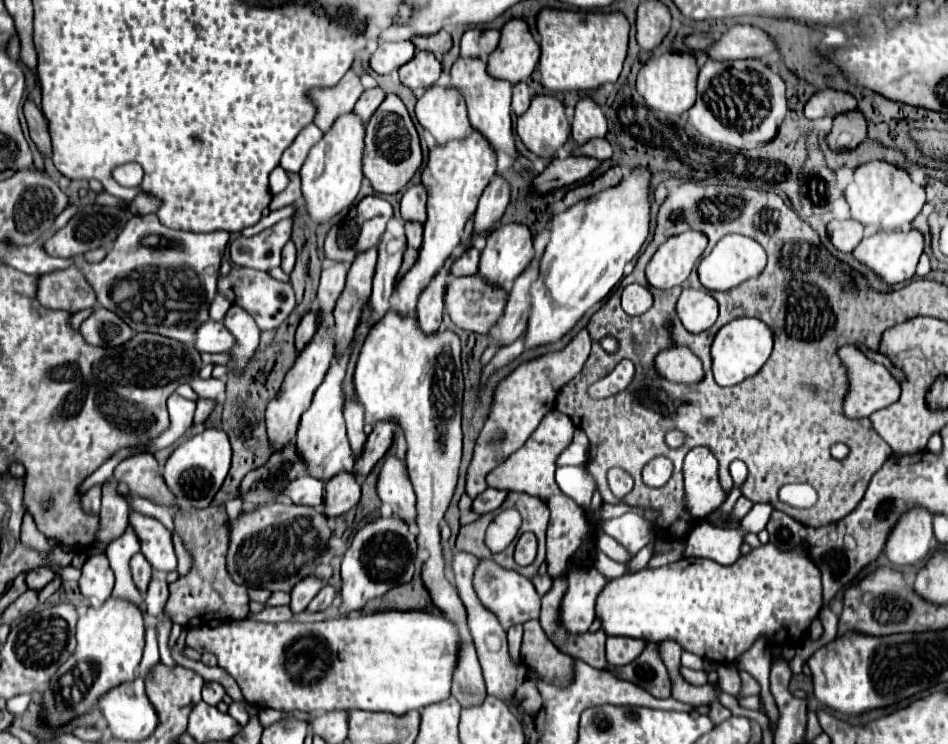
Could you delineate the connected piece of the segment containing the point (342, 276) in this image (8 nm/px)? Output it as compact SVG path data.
M332 263L330 267L326 267L322 271L322 279L320 279L320 289L318 289L318 313L320 313L320 323L322 325L334 325L334 317L332 317L332 309L334 303L338 299L338 295L344 289L346 283L346 273L348 273L348 265L346 263Z

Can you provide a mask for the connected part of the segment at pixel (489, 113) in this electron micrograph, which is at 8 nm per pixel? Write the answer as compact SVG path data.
M458 57L458 61L452 65L450 81L444 87L458 89L458 93L462 93L468 105L468 117L472 129L482 133L482 137L490 143L494 153L506 153L510 159L518 157L518 151L514 147L514 135L512 135L512 111L510 111L512 87L508 81L494 81L486 73L486 61L482 59Z

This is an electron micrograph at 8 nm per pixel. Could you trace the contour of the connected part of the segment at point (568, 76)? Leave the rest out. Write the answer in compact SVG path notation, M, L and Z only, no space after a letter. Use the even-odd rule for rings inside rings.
M544 9L538 15L538 33L542 37L540 47L540 83L546 87L550 93L560 93L560 91L582 91L582 93L592 93L604 83L616 83L622 71L622 63L626 57L628 49L628 31L630 25L622 13L584 13L584 11L556 11L556 9Z

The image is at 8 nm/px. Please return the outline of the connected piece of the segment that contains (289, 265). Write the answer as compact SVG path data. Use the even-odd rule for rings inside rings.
M288 241L282 249L282 269L284 273L290 273L294 269L294 263L296 263L296 247L292 241Z

